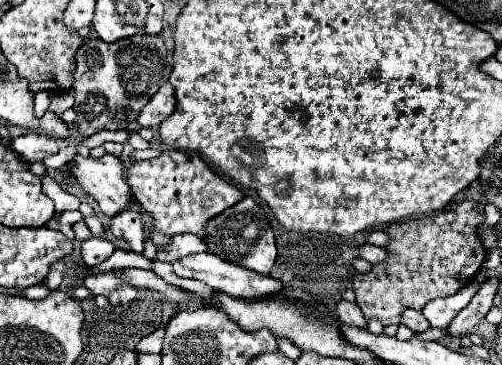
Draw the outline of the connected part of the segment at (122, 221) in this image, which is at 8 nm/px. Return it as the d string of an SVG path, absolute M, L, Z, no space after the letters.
M132 198L132 204L128 204L124 212L118 212L116 216L112 216L110 230L114 236L124 238L130 244L130 250L142 254L144 226L142 226L142 208L136 198Z

